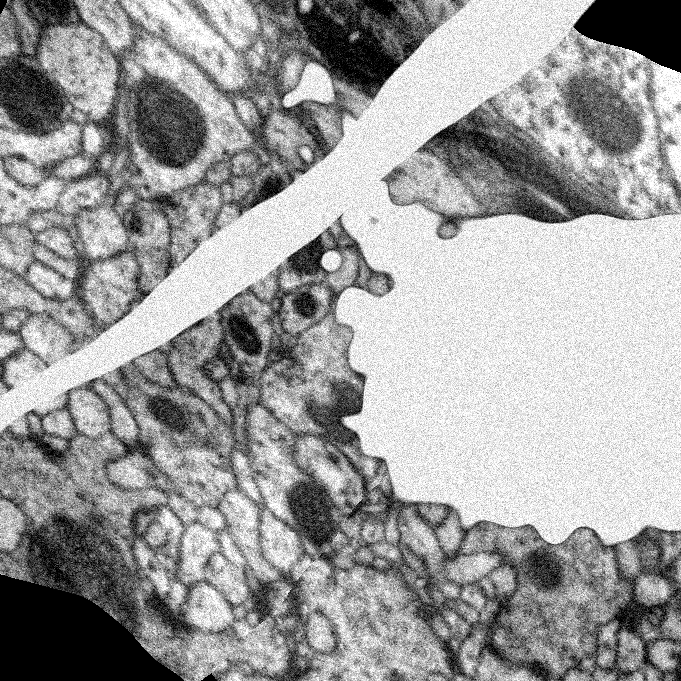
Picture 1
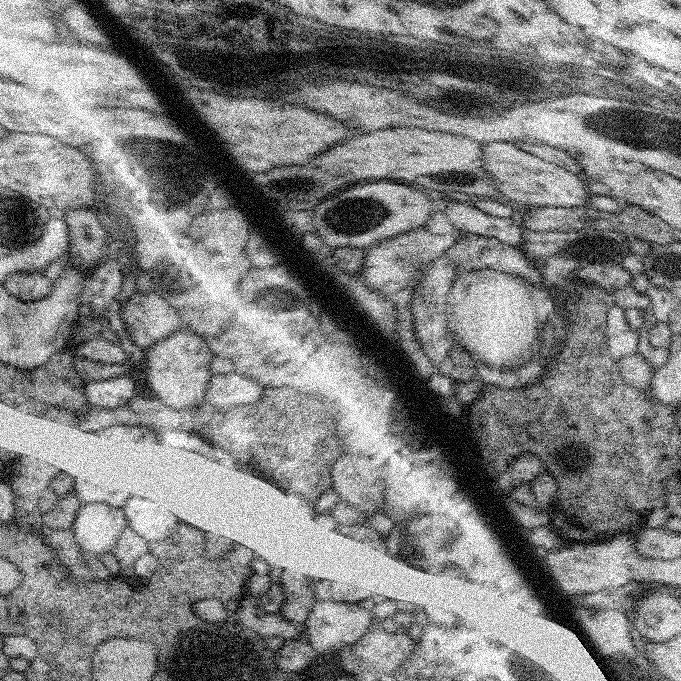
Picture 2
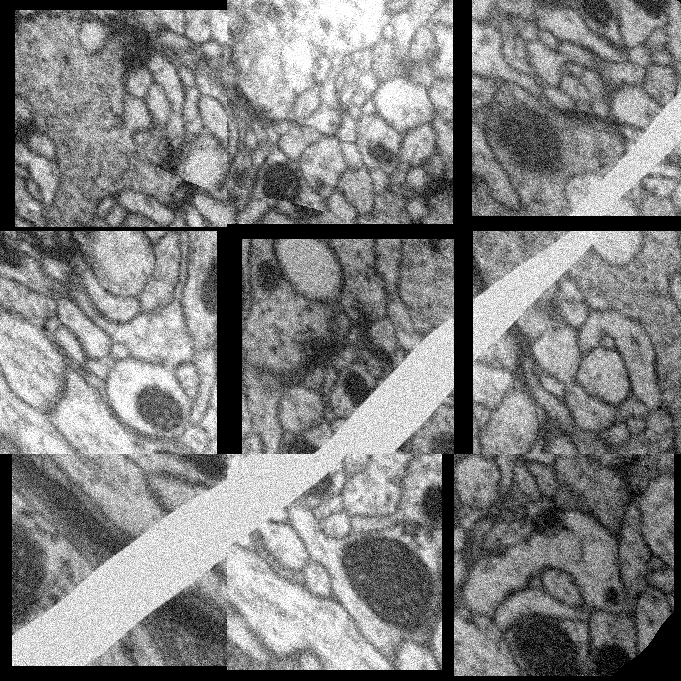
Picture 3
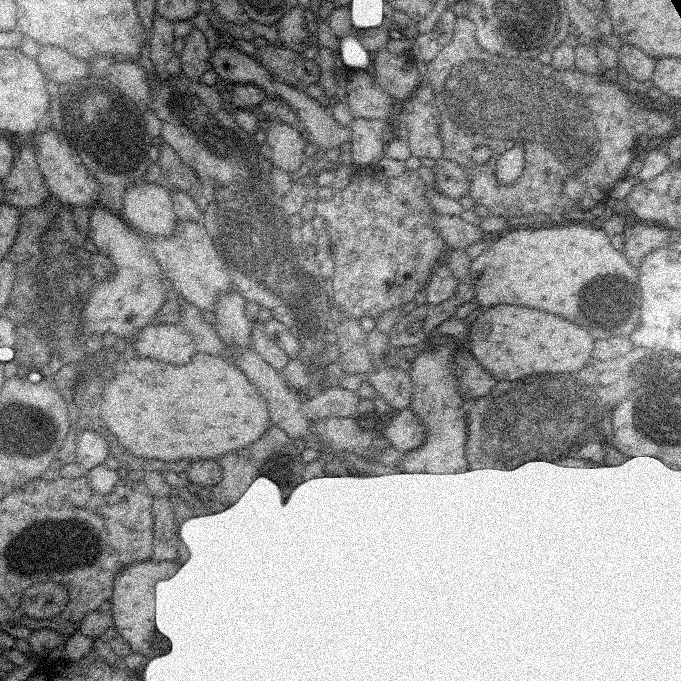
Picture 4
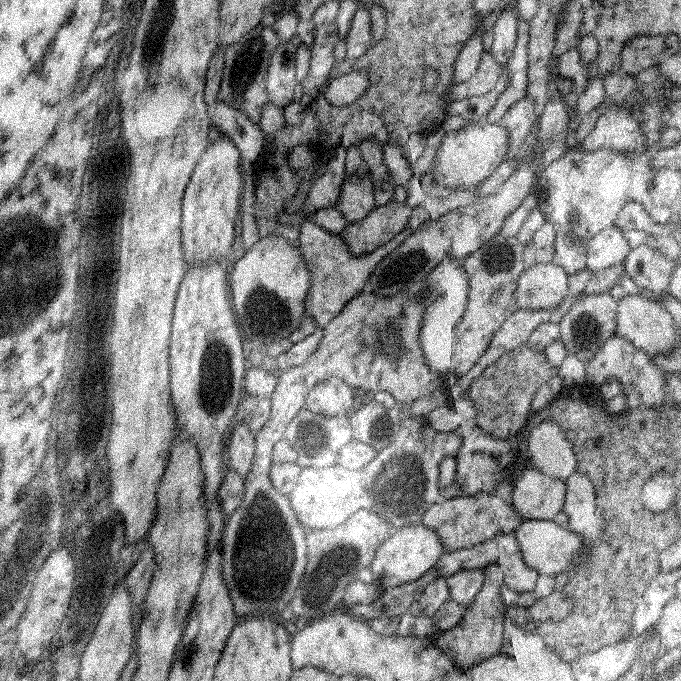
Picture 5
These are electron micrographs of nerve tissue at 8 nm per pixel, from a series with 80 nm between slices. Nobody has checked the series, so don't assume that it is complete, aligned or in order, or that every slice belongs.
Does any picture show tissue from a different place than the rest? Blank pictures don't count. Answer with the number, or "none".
4

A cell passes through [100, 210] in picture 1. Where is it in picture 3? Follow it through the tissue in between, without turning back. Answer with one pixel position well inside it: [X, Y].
[477, 479]

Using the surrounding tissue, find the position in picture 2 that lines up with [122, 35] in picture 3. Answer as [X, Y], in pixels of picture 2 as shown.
[593, 519]

